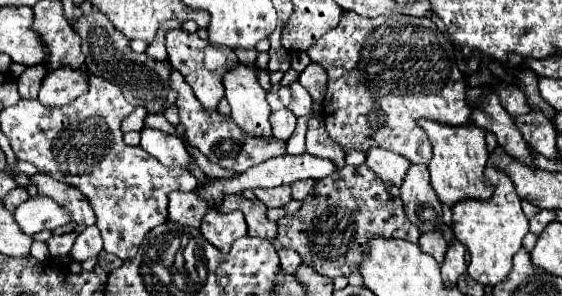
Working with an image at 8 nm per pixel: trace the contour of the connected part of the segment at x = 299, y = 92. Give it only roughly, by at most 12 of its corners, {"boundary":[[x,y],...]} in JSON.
{"boundary":[[299,81],[281,87],[279,99],[297,117],[313,113]]}

